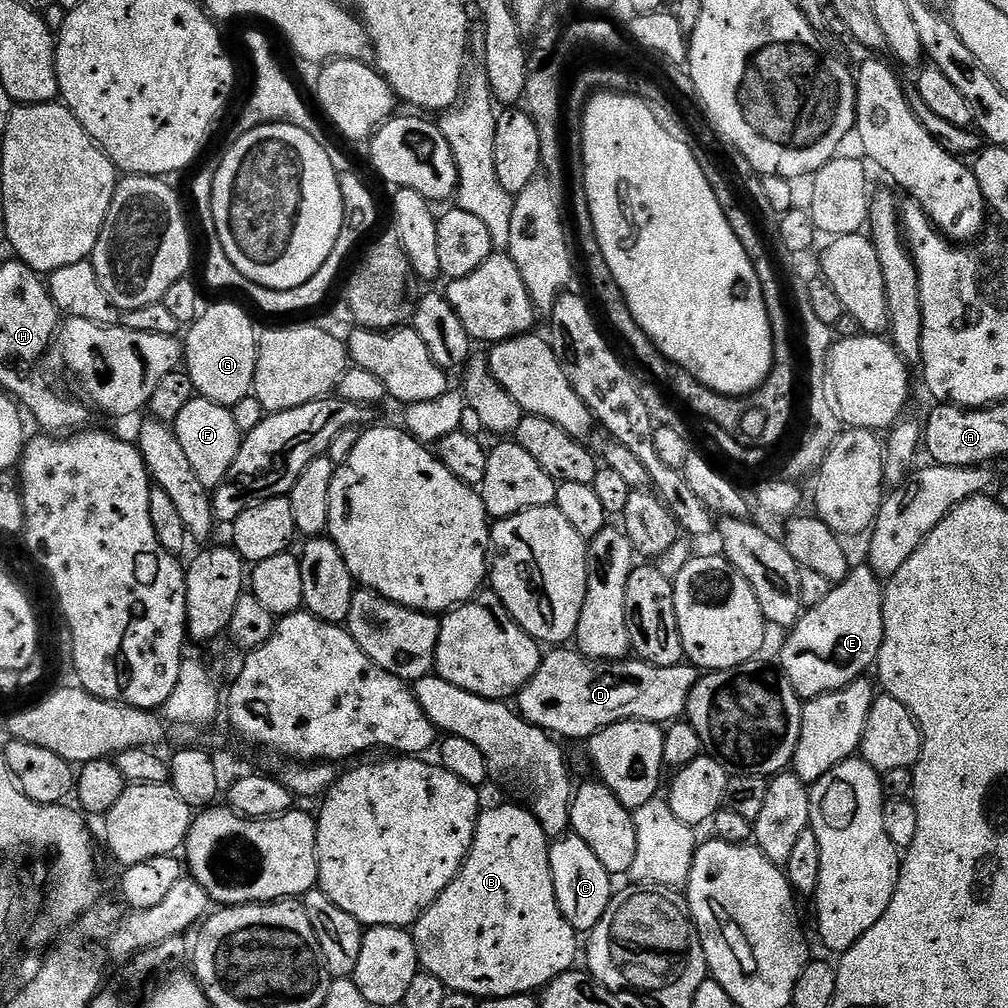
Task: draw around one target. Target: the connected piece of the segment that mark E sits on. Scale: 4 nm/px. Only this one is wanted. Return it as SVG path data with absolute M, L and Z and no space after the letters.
M853 568L842 584L829 590L818 606L808 608L785 635L779 667L805 701L842 690L875 665L884 637L884 589L871 568Z

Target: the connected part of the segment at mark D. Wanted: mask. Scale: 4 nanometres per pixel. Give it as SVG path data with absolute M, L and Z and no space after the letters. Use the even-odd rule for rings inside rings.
M560 646L543 657L530 682L518 694L518 711L525 720L553 737L587 741L606 726L623 720L641 720L667 726L679 721L687 713L690 690L700 681L702 672L694 664L681 662L674 666L654 666L639 658L626 660L590 660L568 646Z

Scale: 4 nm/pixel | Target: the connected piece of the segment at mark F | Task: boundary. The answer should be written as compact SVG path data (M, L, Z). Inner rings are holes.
M193 398L182 406L182 414L178 414L174 431L202 486L215 490L226 474L230 474L230 466L234 466L234 458L238 458L240 449L242 433L234 422L232 410L203 398Z

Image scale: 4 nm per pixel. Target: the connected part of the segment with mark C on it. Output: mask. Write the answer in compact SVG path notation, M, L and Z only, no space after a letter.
M574 834L558 836L551 841L548 861L560 913L578 934L591 933L592 928L598 926L602 914L606 914L606 906L610 906L614 877L608 873L606 866L602 866L602 862L598 862L594 850L590 850L590 846Z

